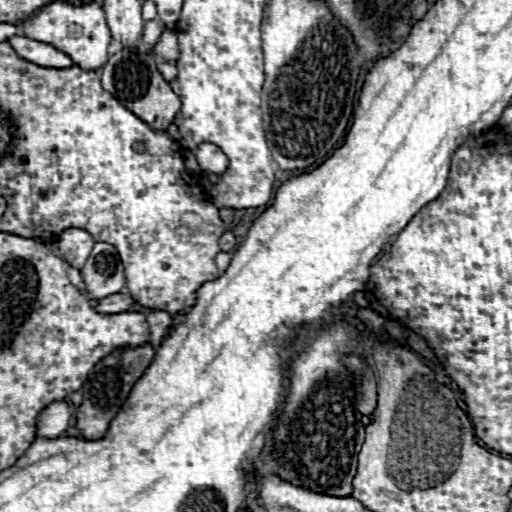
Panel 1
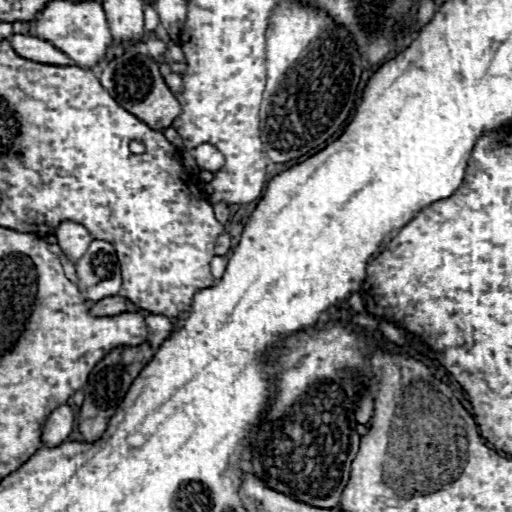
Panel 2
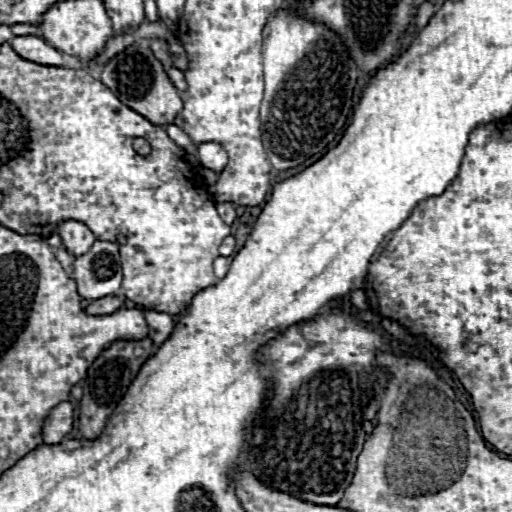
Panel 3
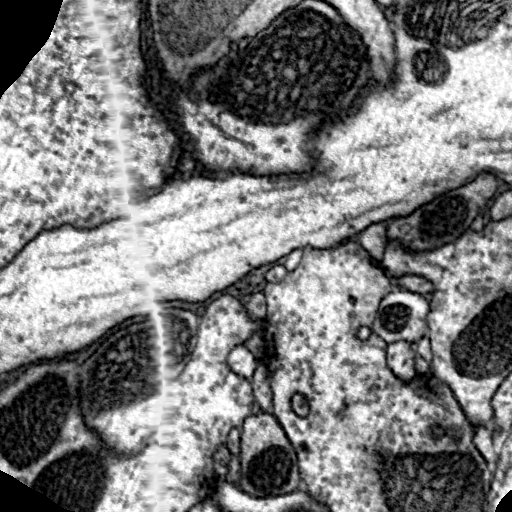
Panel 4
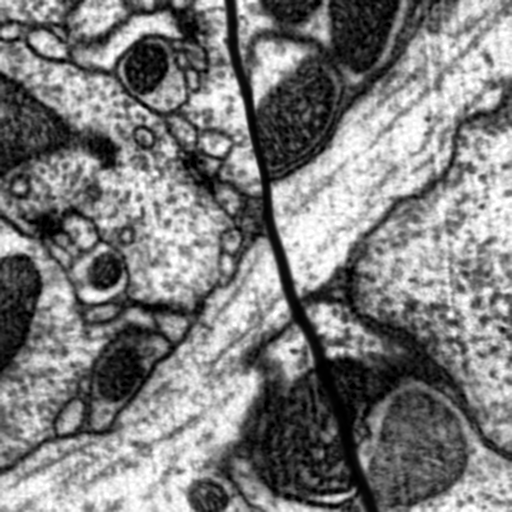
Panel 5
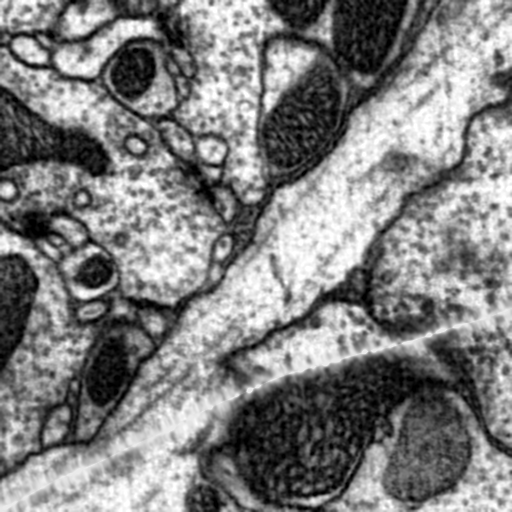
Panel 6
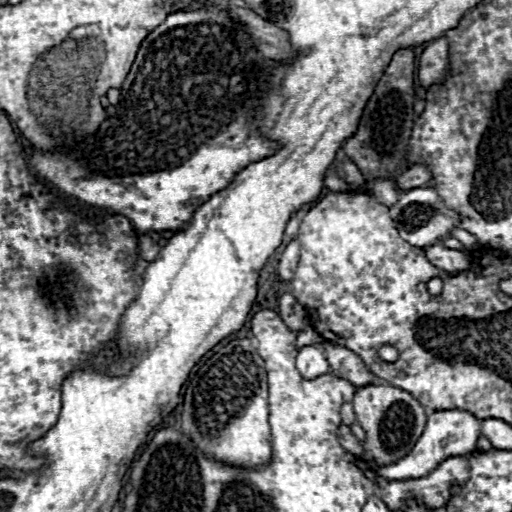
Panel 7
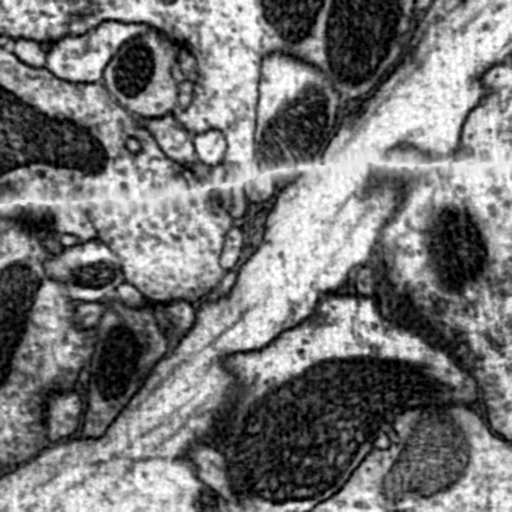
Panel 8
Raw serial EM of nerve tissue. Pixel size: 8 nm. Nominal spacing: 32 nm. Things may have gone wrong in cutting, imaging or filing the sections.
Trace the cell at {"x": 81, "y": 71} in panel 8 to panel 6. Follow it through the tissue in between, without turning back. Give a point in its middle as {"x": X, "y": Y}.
{"x": 85, "y": 59}

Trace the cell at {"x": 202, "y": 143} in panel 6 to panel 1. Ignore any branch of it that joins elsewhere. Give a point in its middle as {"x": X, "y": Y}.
{"x": 213, "y": 161}

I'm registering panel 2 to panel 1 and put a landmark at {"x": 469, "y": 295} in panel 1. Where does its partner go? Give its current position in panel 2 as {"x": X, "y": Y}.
{"x": 469, "y": 287}

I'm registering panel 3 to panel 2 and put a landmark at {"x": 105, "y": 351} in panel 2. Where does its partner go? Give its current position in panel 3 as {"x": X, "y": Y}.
{"x": 104, "y": 348}

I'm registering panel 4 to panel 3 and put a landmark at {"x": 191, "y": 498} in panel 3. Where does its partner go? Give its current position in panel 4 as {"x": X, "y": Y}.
{"x": 432, "y": 73}

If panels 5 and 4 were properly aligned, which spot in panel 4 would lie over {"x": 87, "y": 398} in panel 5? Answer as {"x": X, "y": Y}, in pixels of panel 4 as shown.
{"x": 483, "y": 213}

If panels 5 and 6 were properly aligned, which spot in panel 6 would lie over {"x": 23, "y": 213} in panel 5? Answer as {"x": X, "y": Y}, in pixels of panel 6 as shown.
{"x": 12, "y": 215}

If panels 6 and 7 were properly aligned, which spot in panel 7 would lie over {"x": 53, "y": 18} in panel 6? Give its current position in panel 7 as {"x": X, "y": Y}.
{"x": 480, "y": 471}

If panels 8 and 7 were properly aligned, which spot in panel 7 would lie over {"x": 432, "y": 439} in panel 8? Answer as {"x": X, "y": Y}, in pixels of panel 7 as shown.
{"x": 65, "y": 101}

